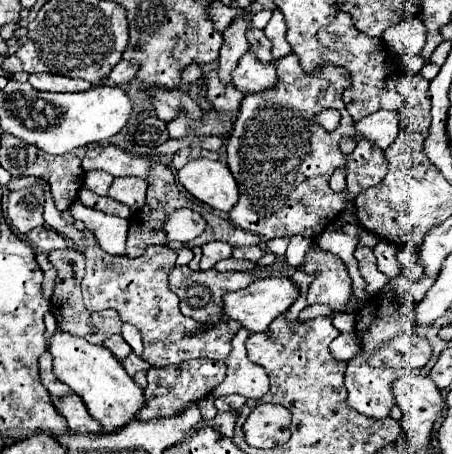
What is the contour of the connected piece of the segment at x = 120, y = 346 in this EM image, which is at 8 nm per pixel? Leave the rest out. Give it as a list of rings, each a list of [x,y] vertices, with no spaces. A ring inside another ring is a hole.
[[[115,334],[115,336],[107,338],[107,340],[103,342],[103,346],[105,346],[107,350],[111,350],[111,354],[113,354],[117,360],[123,360],[123,358],[127,358],[127,356],[131,354],[131,346],[121,338],[121,334]]]

